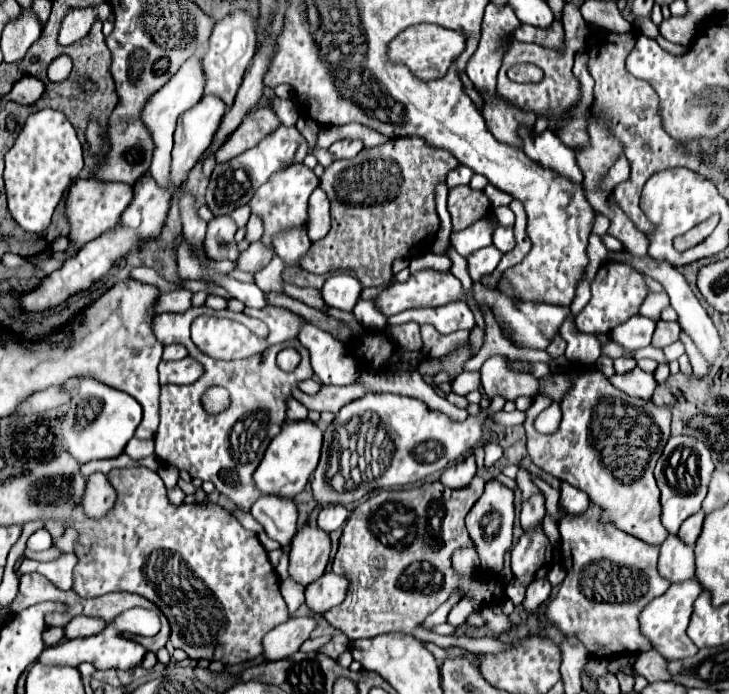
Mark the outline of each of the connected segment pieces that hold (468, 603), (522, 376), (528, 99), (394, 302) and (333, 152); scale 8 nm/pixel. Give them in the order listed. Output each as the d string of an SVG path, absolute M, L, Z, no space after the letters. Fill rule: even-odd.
M468 594L468 596L464 596L464 598L452 608L452 612L448 614L448 622L450 622L450 624L464 624L466 618L468 618L474 610L476 610L476 600L474 600L472 594Z
M490 356L482 364L480 376L482 386L490 398L496 394L506 396L506 400L514 400L519 396L534 397L540 386L539 380L532 374L514 370L506 356Z
M570 2L564 6L564 28L566 28L564 44L558 50L512 40L510 48L508 48L506 56L504 56L500 74L498 74L498 96L506 104L516 106L522 112L534 112L538 118L546 118L548 120L548 130L552 130L552 132L558 132L562 122L574 120L574 110L582 102L582 88L580 88L578 78L572 74L572 66L574 66L574 54L586 44L588 26L586 26L580 10L574 4L570 4ZM514 62L536 64L538 68L544 70L544 80L538 82L538 84L513 82L506 76L506 72L508 72L508 68L514 66Z
M422 270L404 284L394 284L382 290L372 302L388 318L410 308L438 308L456 302L462 294L460 280L450 272Z
M338 140L330 146L330 156L332 160L348 160L354 158L362 148L364 146L360 140Z

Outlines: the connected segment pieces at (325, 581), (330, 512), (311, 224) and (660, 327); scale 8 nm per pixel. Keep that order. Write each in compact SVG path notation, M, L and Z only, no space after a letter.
M328 570L328 572L324 572L318 580L314 580L312 584L306 586L306 604L308 604L308 608L310 608L314 614L324 614L324 612L328 612L332 606L338 606L338 604L344 600L346 592L348 592L348 580L342 578L340 574L334 574L334 572Z
M328 504L318 514L318 526L322 530L326 530L326 532L332 532L332 530L342 528L346 518L348 518L346 506L342 506L342 504Z
M316 188L308 202L307 233L310 240L322 240L330 232L330 202L322 188Z
M658 320L656 332L654 332L654 336L652 336L652 346L654 346L654 348L664 348L664 346L676 342L676 340L678 340L678 334L680 334L680 324L678 324L678 322Z

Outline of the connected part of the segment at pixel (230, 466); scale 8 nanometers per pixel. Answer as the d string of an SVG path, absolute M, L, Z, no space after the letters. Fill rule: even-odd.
M208 306L188 310L186 314L164 312L154 318L154 334L164 346L182 344L186 346L188 356L204 366L204 374L190 386L162 386L160 426L154 436L156 456L168 466L186 470L192 478L210 480L216 490L228 496L238 508L250 510L250 506L262 496L252 482L252 474L260 464L270 440L282 430L282 424L286 422L286 400L292 396L292 390L300 382L314 376L310 352L300 344L298 338L292 338L244 360L218 362L214 358L206 358L206 354L202 354L190 340L190 322L202 314L234 320L242 318L242 314L230 310L212 310ZM284 348L296 348L302 356L300 364L292 372L284 372L276 364L276 356ZM232 372L236 372L236 378L228 378ZM212 386L222 386L230 392L230 406L220 414L210 414L202 406L202 396Z

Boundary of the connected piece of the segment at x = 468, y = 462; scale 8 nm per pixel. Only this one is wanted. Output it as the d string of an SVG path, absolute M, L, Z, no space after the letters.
M466 456L456 466L446 468L440 476L440 482L452 490L458 490L458 488L466 488L470 484L470 480L474 478L474 474L476 474L474 456Z

